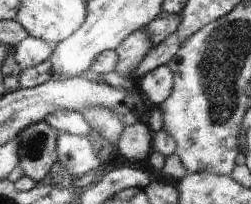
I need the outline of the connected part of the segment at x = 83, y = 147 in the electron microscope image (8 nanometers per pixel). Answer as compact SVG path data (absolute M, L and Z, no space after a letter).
M58 132L55 138L55 152L61 166L74 179L97 170L103 163L93 152L89 136L73 136Z

